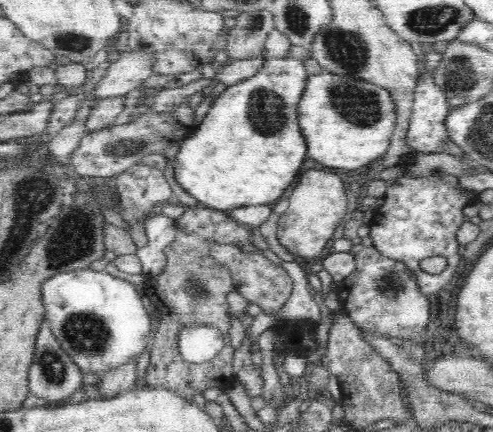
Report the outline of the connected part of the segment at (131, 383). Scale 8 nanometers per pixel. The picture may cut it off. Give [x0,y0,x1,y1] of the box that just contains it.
[96,357,137,399]

